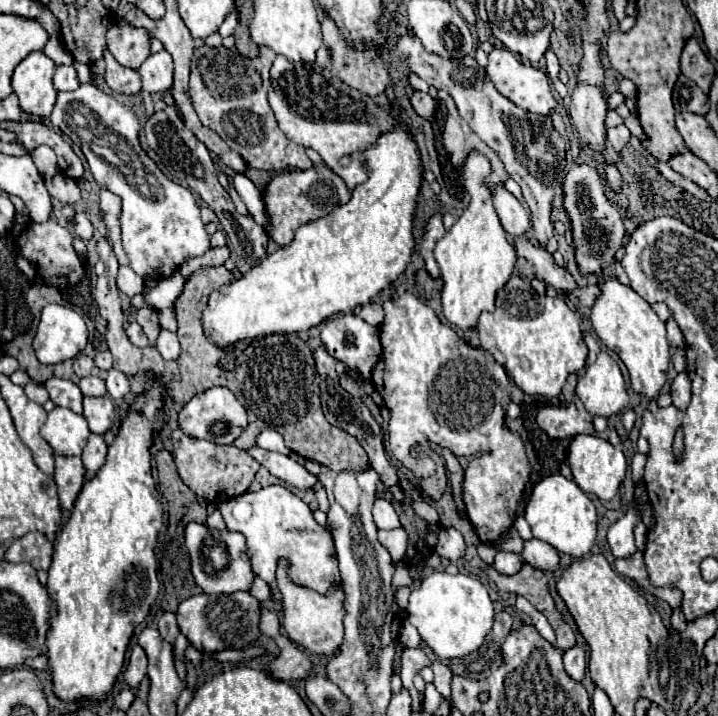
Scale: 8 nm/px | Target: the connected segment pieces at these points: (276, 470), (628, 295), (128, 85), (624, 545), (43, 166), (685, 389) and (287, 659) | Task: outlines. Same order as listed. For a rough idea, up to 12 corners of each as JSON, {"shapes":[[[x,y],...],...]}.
{"shapes":[[[253,446],[249,454],[275,478],[309,490],[317,476],[285,454]],[[609,272],[591,308],[593,330],[659,406],[669,368],[665,322]],[[109,50],[105,82],[121,94],[137,94],[141,76],[121,66]],[[629,512],[609,528],[615,558],[637,550],[633,528],[641,514]],[[49,146],[31,156],[43,178],[59,172],[57,156]],[[675,376],[671,398],[679,410],[691,400],[691,382],[687,376]],[[287,636],[279,658],[267,668],[277,680],[307,678],[313,664]]]}

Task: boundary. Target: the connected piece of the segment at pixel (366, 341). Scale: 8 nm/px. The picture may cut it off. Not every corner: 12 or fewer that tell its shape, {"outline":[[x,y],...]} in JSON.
{"outline":[[355,314],[331,316],[327,352],[369,380],[381,354],[379,330]]}

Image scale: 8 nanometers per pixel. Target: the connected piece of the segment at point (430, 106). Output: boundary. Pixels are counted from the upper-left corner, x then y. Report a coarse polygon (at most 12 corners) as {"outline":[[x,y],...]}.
{"outline":[[425,92],[411,96],[415,112],[431,118],[435,112],[435,100]]}

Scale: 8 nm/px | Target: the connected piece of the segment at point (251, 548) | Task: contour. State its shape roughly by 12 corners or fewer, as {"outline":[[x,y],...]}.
{"outline":[[287,488],[221,502],[271,588],[291,580],[325,594],[339,582],[331,534]]}

